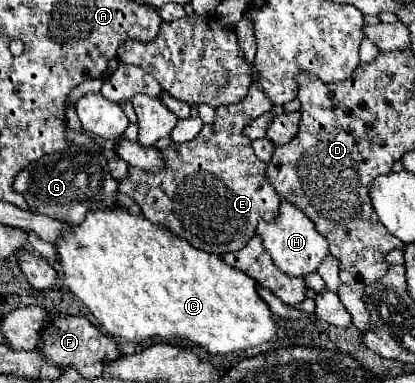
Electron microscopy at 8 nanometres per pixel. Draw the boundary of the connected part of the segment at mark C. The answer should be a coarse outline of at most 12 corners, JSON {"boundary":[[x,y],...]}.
{"boundary":[[123,206],[55,248],[111,336],[277,338],[251,276]]}

